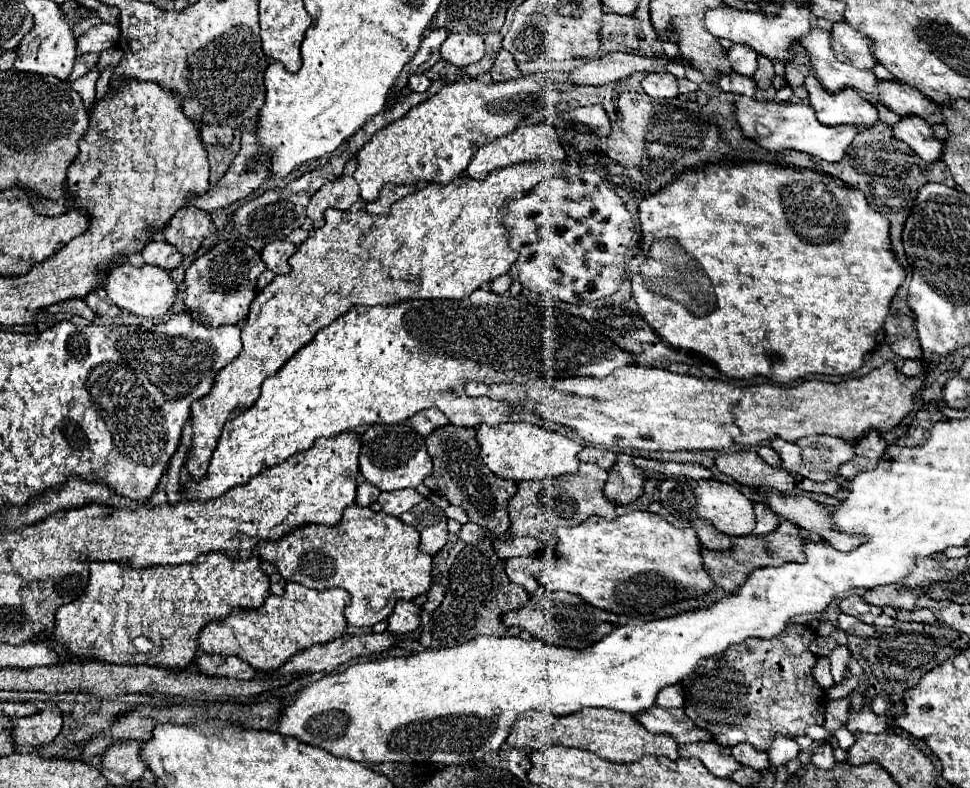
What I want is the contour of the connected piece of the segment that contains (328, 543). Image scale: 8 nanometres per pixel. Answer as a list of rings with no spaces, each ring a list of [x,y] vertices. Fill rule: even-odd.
[[[350,505],[344,511],[344,517],[338,525],[304,525],[296,527],[296,531],[290,531],[278,541],[260,541],[256,545],[256,553],[278,567],[280,575],[286,581],[302,583],[310,589],[330,589],[330,587],[342,587],[350,593],[350,605],[344,609],[346,621],[356,627],[370,627],[378,621],[388,619],[388,615],[394,611],[394,603],[398,599],[414,599],[422,593],[428,593],[432,587],[432,557],[424,555],[418,549],[420,535],[410,525],[404,525],[402,519],[396,519],[394,515],[386,515],[384,511],[372,511],[370,507]]]

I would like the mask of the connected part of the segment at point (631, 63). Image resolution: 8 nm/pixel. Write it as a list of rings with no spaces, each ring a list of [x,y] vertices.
[[[612,51],[600,59],[586,61],[580,67],[572,69],[568,79],[572,85],[608,85],[618,79],[626,79],[636,71],[646,71],[646,73],[666,71],[666,67],[670,63],[676,63],[682,67],[692,67],[686,59],[678,59],[678,57],[668,57],[668,55],[642,57],[638,53]]]

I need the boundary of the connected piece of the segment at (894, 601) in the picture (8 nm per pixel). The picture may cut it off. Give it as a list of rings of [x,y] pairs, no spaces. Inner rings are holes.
[[[880,585],[880,587],[868,589],[864,599],[872,605],[878,605],[878,607],[890,605],[894,609],[914,611],[920,593],[922,593],[922,589],[908,589],[908,587],[898,587],[898,585]]]

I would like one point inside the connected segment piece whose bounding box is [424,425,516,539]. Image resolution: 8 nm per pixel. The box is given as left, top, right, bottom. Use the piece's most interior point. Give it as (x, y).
(459, 473)

